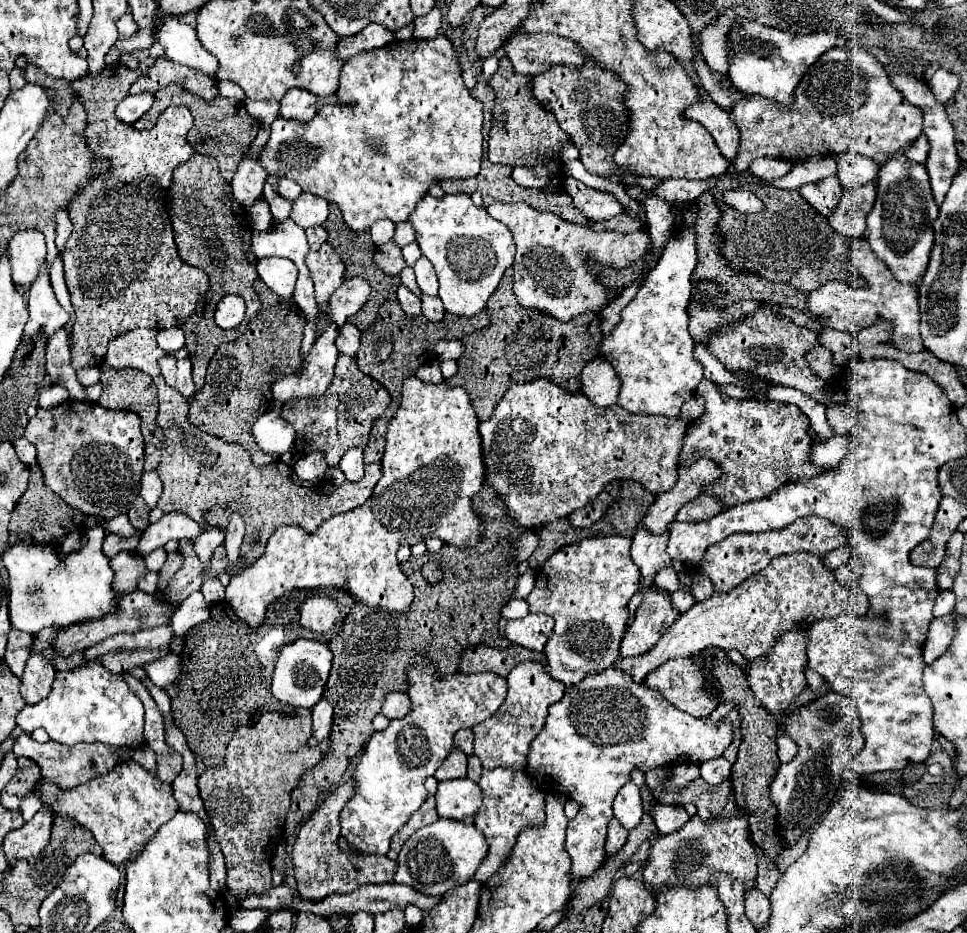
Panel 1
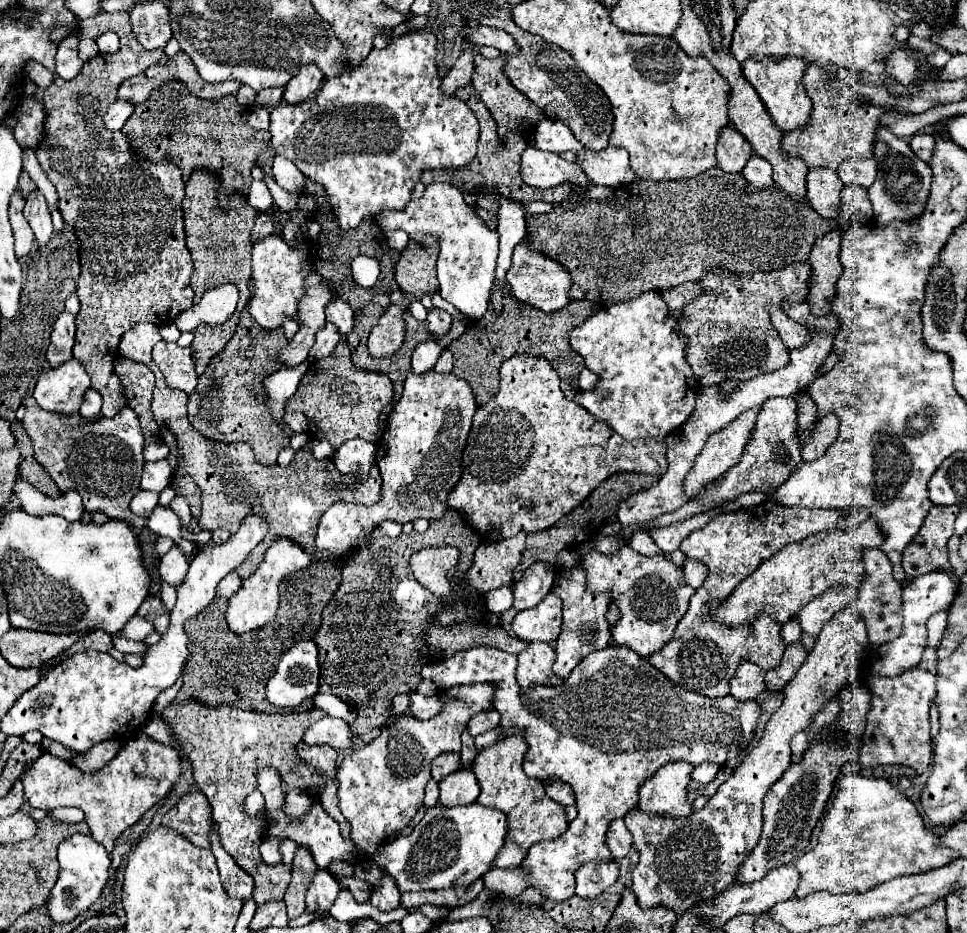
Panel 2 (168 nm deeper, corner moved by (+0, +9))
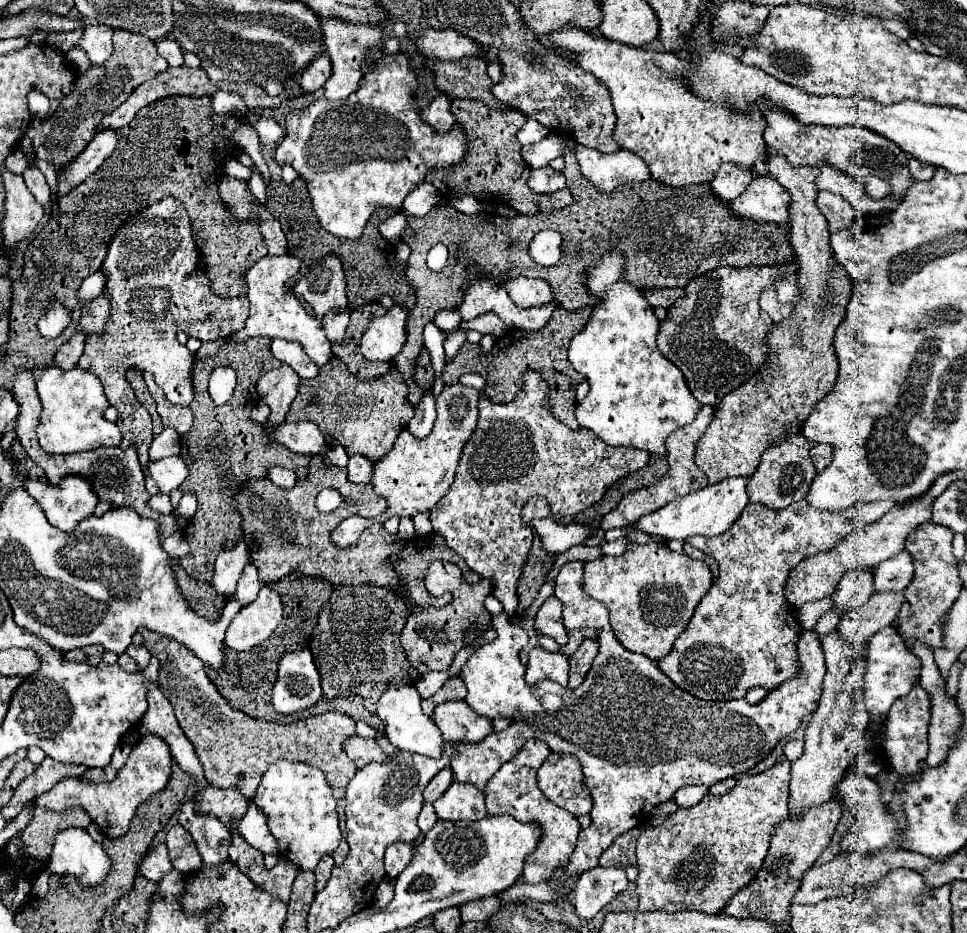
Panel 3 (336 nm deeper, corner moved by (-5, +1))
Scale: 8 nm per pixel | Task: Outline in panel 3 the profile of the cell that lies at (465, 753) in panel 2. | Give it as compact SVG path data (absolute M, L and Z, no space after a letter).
M446 701L434 709L432 721L448 743L478 743L492 733L492 721L470 709L466 701Z

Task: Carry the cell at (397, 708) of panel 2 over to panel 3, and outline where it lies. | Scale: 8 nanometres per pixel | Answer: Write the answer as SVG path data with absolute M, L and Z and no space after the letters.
M430 671L420 676L414 684L422 699L432 697L448 680L449 671Z

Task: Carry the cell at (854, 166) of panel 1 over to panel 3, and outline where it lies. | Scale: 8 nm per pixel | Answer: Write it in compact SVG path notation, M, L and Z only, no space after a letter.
M868 175L864 179L860 179L860 183L864 185L866 193L872 197L872 199L882 199L882 197L888 197L890 195L890 185L886 185L886 181L874 177L874 175Z

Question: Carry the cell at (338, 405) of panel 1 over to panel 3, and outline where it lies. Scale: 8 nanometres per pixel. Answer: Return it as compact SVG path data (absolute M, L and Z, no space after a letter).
M330 359L320 367L318 377L302 379L298 395L290 405L288 421L312 421L320 427L328 447L342 445L348 455L364 455L370 461L386 457L400 429L414 417L414 407L408 401L408 385L398 369L372 381L356 379L344 361Z

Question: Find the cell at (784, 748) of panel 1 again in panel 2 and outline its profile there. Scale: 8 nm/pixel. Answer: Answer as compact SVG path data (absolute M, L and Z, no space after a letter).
M801 731L801 733L795 733L795 735L791 737L789 745L791 745L793 759L799 759L799 757L805 753L805 749L807 749L807 737L805 737L805 733L803 733L803 731Z

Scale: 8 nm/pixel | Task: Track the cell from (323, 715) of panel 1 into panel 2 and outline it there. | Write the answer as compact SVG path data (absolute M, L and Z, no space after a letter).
M327 715L307 729L307 733L303 735L303 743L329 745L335 751L345 751L353 745L353 733L345 721Z

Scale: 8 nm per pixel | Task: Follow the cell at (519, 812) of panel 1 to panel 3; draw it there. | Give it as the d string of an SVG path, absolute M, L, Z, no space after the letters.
M530 739L510 761L506 761L496 771L496 775L488 781L488 785L484 789L486 809L490 815L512 815L514 819L518 819L522 823L536 823L542 829L542 837L540 837L534 853L530 853L530 857L526 857L522 877L528 883L542 883L550 877L552 869L556 869L558 865L566 865L568 857L572 855L572 851L576 847L576 835L580 833L578 819L572 813L566 813L558 805L548 801L538 787L536 771L540 769L540 765L544 763L544 759L548 755L550 755L550 749L544 741Z

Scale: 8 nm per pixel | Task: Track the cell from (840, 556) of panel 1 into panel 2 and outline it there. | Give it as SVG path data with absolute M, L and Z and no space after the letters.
M865 549L863 563L865 563L865 577L869 577L869 579L863 579L861 591L859 591L859 599L855 601L855 605L865 617L871 645L877 647L877 645L881 645L885 641L893 641L893 639L897 639L901 635L901 629L903 629L901 585L893 579L891 561L887 559L887 555L881 549Z

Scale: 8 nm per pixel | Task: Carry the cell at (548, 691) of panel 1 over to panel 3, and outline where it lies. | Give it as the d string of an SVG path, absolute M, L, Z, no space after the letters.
M536 645L528 655L524 681L534 685L544 679L556 681L562 687L566 687L568 685L568 657L562 653L550 653L542 649L540 645Z

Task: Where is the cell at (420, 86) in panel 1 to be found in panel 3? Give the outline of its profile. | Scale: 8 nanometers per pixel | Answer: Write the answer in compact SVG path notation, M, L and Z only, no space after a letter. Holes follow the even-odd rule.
M408 53L384 55L384 57L380 57L380 59L376 61L376 65L374 65L368 73L363 75L360 87L357 91L350 94L347 99L326 101L326 99L322 97L322 99L314 101L310 107L300 109L300 111L292 111L292 113L286 117L286 137L284 137L284 141L282 141L282 143L278 145L278 149L276 149L276 161L278 161L280 165L284 165L284 163L292 165L292 167L296 169L296 173L306 181L308 191L310 191L310 197L312 197L312 205L314 205L314 211L316 211L316 217L318 217L320 225L322 225L328 233L332 233L332 235L336 235L336 237L344 237L344 239L358 239L358 237L362 235L362 231L364 231L366 221L370 219L370 215L372 215L376 209L384 207L384 209L396 209L396 211L400 211L400 209L402 209L402 201L406 199L406 195L408 195L418 183L424 181L424 177L426 177L426 173L428 173L430 169L450 167L450 165L460 165L460 163L462 163L462 157L466 155L466 131L456 125L454 129L450 129L450 131L446 131L446 133L440 133L440 131L436 131L434 127L430 127L430 123L422 121L420 109L418 109L418 105L416 105L416 89L418 89L418 75L416 75L416 71L414 71L414 67L412 67L412 57L410 57ZM388 139L392 139L392 141L396 139L396 143L398 143L392 151L390 151L390 141L388 141Z

